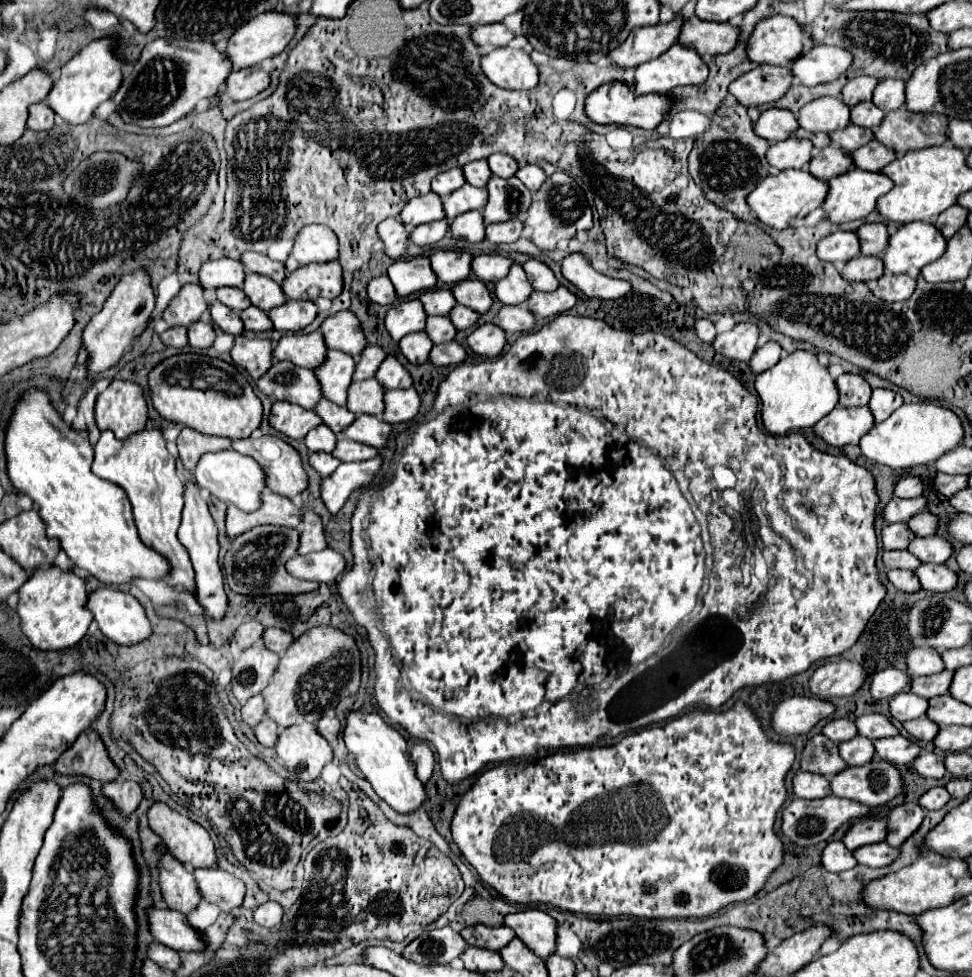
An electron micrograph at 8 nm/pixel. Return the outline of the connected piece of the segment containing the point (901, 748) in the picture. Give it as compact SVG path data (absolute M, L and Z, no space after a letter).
M896 735L896 737L888 737L888 739L878 739L874 741L876 753L880 759L894 763L894 765L910 765L912 759L916 759L916 755L920 755L920 745L914 743L912 739L904 737L904 735Z

